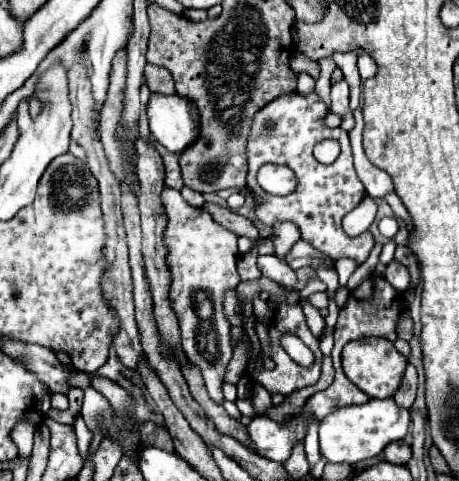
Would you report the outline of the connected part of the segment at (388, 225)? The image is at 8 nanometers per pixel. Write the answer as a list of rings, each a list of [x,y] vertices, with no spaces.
[[[394,217],[383,218],[378,223],[379,231],[382,235],[393,238],[399,230],[399,224]]]

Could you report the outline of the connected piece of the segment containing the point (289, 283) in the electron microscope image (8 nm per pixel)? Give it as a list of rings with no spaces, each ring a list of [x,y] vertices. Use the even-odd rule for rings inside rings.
[[[261,255],[257,259],[257,265],[259,265],[259,269],[261,269],[261,273],[265,277],[277,281],[285,289],[293,289],[297,285],[295,271],[285,261],[281,261],[279,257],[275,257],[275,255]]]

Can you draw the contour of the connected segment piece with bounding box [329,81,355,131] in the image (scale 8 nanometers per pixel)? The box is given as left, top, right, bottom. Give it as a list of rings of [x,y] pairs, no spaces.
[[[339,81],[331,87],[331,113],[335,115],[341,115],[341,129],[349,131],[353,129],[353,115],[351,115],[351,109],[349,109],[349,89],[347,89],[347,83],[345,81]]]

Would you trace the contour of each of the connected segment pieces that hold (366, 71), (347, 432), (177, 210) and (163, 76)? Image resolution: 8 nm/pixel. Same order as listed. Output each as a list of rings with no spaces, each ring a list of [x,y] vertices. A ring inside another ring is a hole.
[[[359,55],[357,67],[359,67],[359,75],[361,75],[363,81],[375,77],[375,73],[377,73],[377,65],[375,65],[375,61],[369,55]]]
[[[369,399],[363,405],[351,405],[341,407],[333,413],[329,413],[319,423],[319,443],[321,443],[321,455],[329,463],[357,463],[361,459],[369,459],[375,455],[381,455],[383,449],[399,441],[409,431],[409,411],[395,405],[395,399]]]
[[[163,187],[161,203],[167,217],[163,245],[167,247],[165,261],[171,271],[169,301],[179,319],[181,347],[187,359],[201,369],[209,397],[217,405],[223,405],[225,371],[233,355],[233,347],[229,343],[231,325],[223,309],[223,293],[227,293],[227,289],[235,289],[241,281],[237,275],[237,235],[215,223],[203,207],[191,207],[185,203],[181,193],[173,187]]]
[[[145,65],[145,79],[153,93],[175,93],[171,73],[159,65]]]

